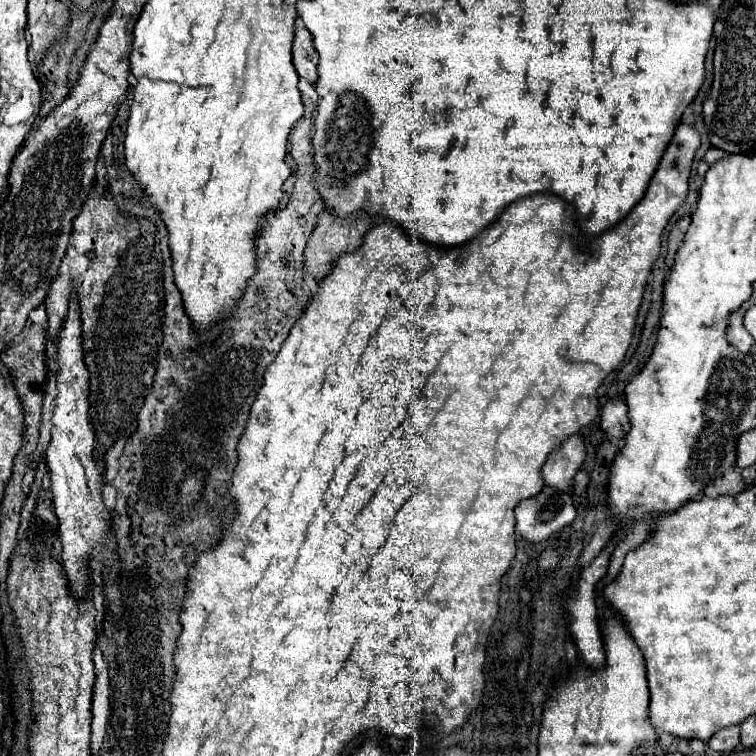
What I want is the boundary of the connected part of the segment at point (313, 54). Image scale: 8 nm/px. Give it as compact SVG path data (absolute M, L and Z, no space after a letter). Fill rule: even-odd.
M295 19L295 41L293 41L293 65L299 77L315 83L317 81L317 51L311 43L311 33L305 29L303 21Z

